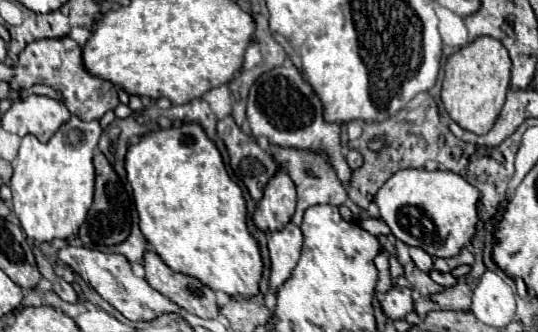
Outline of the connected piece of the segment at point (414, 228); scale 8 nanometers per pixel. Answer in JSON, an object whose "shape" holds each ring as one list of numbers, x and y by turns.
{"shape":[[403,169,397,171,377,193,381,219,405,245,421,247,431,257,453,257,471,241,477,225,479,191,453,171]]}

